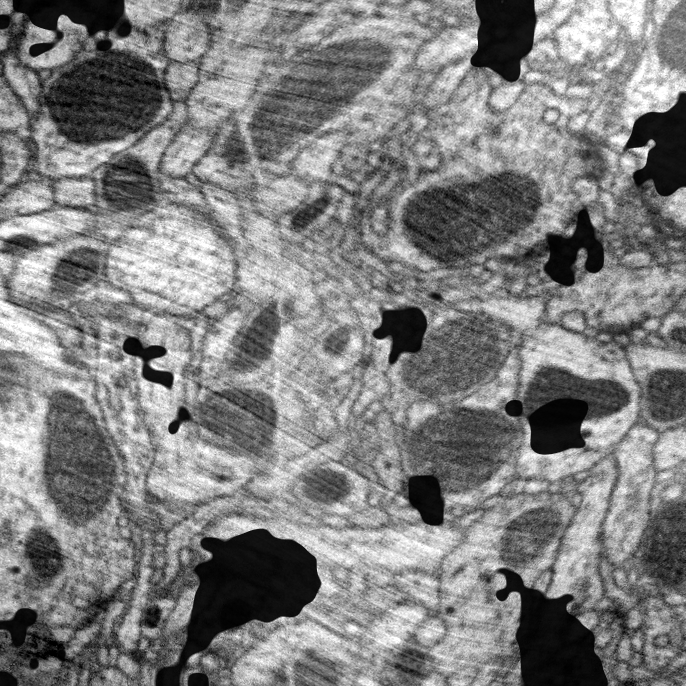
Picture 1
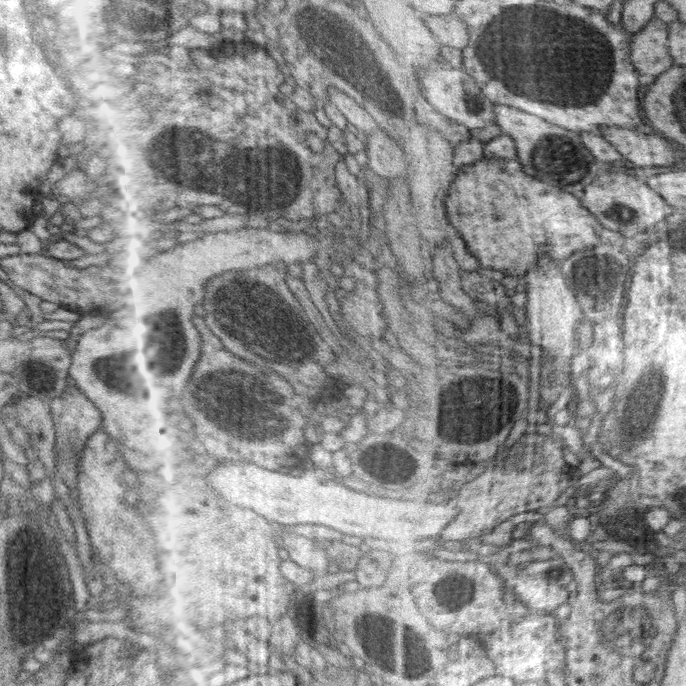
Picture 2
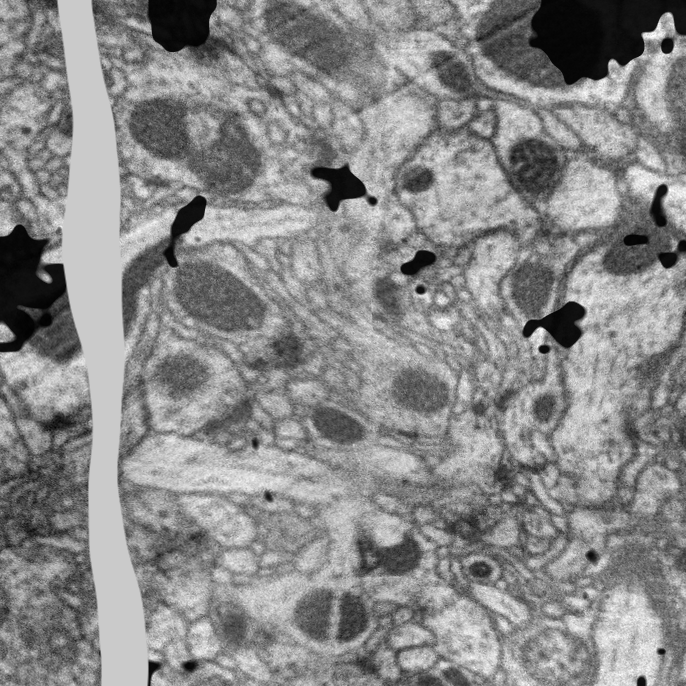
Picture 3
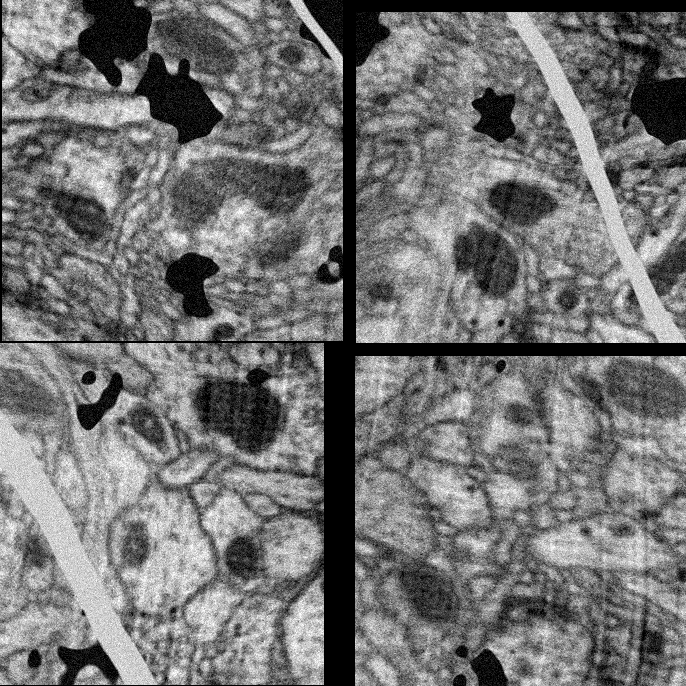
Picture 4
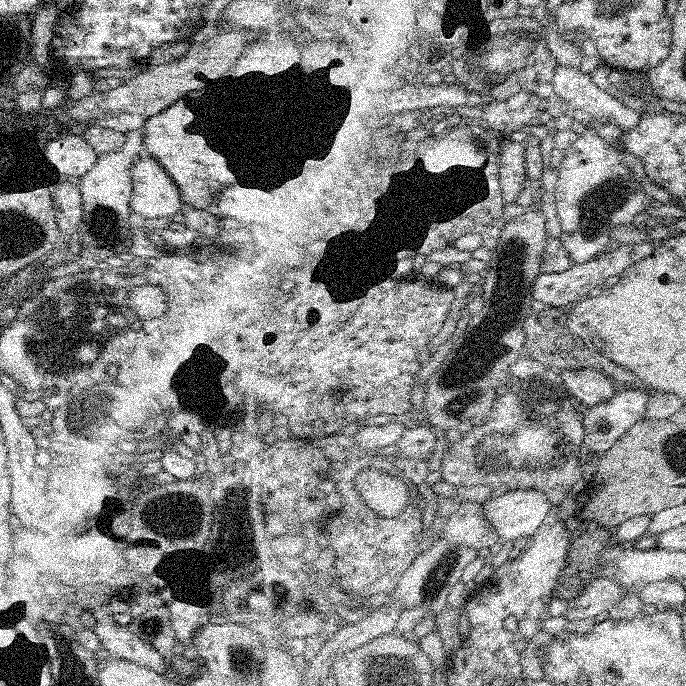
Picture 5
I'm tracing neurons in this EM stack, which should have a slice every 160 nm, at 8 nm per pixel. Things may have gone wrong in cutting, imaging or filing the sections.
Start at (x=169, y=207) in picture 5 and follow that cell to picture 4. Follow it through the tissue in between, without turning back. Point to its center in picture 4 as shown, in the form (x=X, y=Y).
(x=209, y=613)

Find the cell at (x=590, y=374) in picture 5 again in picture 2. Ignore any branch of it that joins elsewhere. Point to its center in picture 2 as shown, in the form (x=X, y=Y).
(x=74, y=417)

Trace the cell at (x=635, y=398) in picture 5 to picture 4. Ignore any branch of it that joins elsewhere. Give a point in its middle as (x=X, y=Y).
(x=458, y=501)

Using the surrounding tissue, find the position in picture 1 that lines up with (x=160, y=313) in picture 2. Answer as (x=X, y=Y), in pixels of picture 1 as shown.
(x=531, y=358)

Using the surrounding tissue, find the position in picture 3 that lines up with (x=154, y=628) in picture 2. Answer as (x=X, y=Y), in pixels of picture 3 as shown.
(x=32, y=560)

